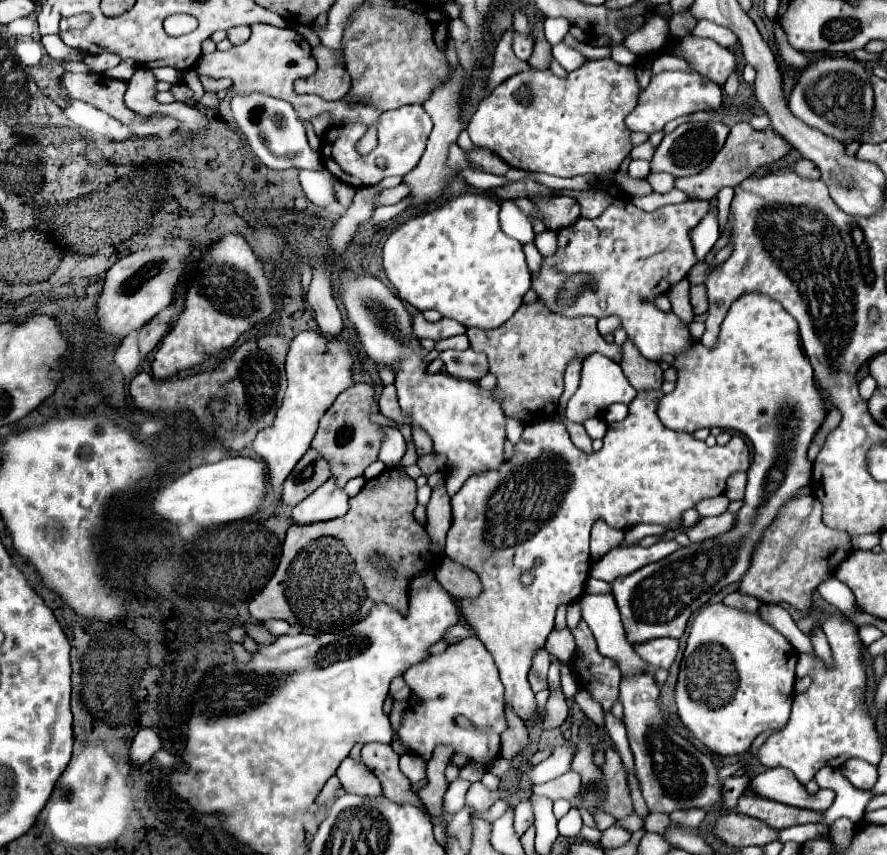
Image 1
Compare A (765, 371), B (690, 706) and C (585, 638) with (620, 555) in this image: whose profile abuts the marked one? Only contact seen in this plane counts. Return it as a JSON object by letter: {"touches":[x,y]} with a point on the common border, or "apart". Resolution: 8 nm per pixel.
{"A":{"touches":[647,565]},"B":"apart","C":"apart"}

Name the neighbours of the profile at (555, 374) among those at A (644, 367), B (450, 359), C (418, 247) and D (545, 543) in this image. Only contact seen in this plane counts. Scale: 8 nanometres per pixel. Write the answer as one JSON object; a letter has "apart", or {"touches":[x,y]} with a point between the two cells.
{"A":{"touches":[622,354]},"B":{"touches":[484,353]},"C":{"touches":[500,324]},"D":{"touches":[538,421]}}

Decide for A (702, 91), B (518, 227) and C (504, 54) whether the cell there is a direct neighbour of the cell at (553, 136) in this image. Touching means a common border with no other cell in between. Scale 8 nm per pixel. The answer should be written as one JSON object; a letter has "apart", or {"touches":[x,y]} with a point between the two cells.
{"A":{"touches":[630,112]},"B":"apart","C":{"touches":[510,77]}}

